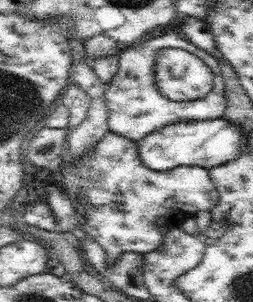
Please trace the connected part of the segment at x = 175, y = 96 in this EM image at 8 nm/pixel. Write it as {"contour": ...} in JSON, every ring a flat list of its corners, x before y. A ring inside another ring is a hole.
{"contour":[[175,47,159,52,156,79,164,97,176,102,194,101,213,90,216,72,196,53]]}

